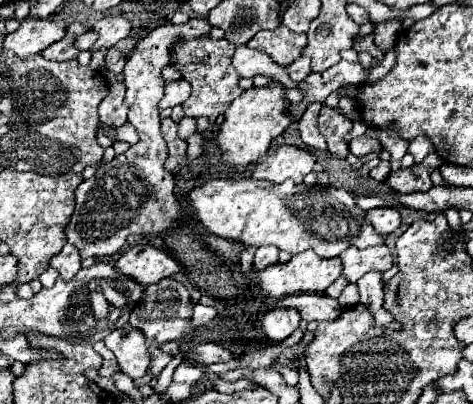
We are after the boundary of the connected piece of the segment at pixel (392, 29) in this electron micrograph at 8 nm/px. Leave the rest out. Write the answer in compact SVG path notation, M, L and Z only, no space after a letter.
M388 20L388 22L382 22L382 24L376 26L374 40L378 42L378 46L382 46L384 52L394 44L394 40L396 40L396 36L400 32L400 26L402 26L400 20Z

